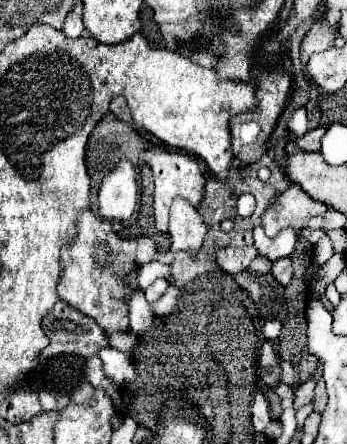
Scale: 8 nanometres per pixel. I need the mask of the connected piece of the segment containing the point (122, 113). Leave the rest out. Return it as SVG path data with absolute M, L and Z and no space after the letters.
M123 95L113 97L109 111L111 111L111 113L115 113L115 117L119 117L121 121L127 121L127 123L131 121L131 113L129 113L129 107L127 107L127 101L125 101L125 97L123 97Z

